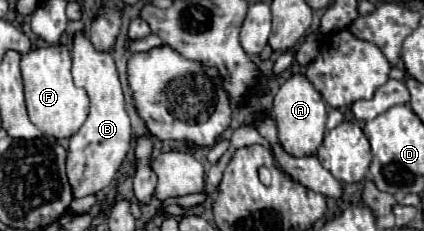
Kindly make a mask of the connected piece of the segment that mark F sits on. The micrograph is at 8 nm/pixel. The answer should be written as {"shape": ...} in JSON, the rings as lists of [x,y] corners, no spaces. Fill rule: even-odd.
{"shape":[[[47,46],[27,52],[21,58],[21,74],[25,82],[25,100],[31,122],[47,136],[57,140],[71,138],[85,122],[89,112],[87,92],[77,88],[71,78],[71,54],[67,46]]]}

